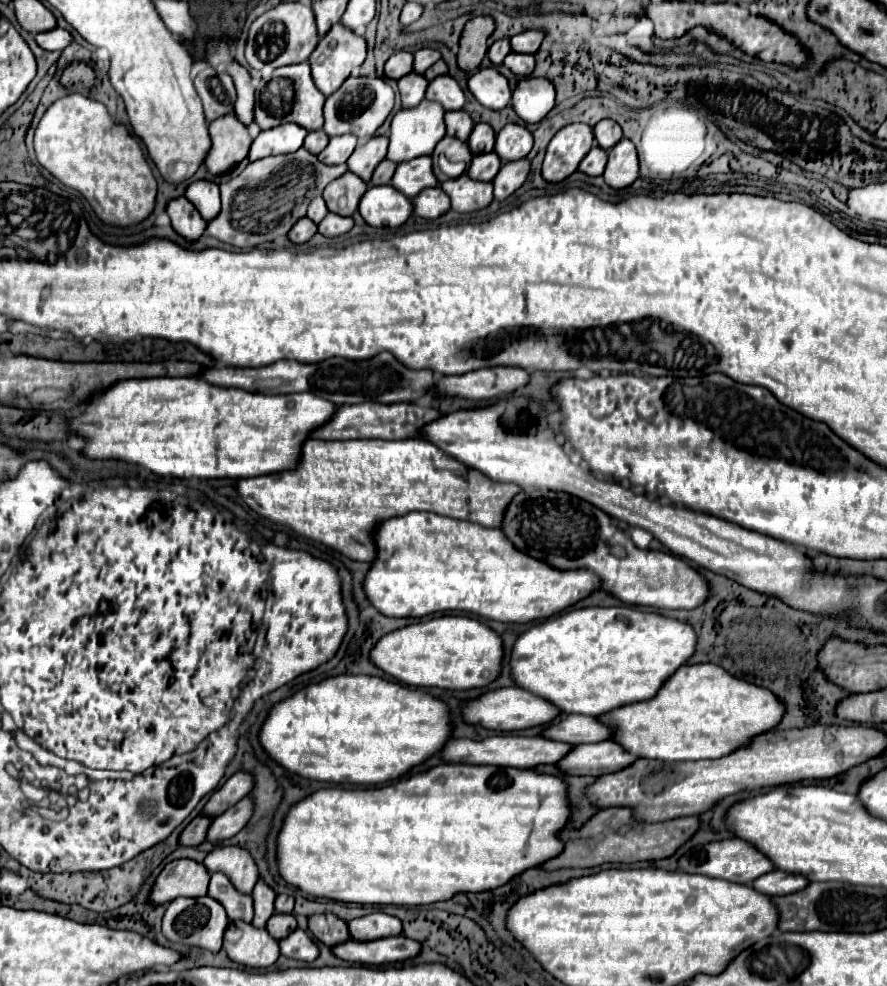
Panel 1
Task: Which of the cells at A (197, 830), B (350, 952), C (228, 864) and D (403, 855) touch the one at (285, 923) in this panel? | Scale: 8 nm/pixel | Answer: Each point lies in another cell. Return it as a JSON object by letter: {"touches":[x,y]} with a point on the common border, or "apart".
{"A":"apart","B":"apart","C":"apart","D":"apart"}

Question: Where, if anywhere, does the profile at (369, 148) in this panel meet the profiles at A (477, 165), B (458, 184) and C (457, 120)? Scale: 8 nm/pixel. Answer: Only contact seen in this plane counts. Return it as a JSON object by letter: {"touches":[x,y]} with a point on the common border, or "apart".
{"A":"apart","B":"apart","C":"apart"}

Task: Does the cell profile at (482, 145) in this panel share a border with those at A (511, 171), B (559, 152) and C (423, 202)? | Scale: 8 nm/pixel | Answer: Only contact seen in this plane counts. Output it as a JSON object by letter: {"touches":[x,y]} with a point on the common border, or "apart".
{"A":"apart","B":"apart","C":"apart"}

